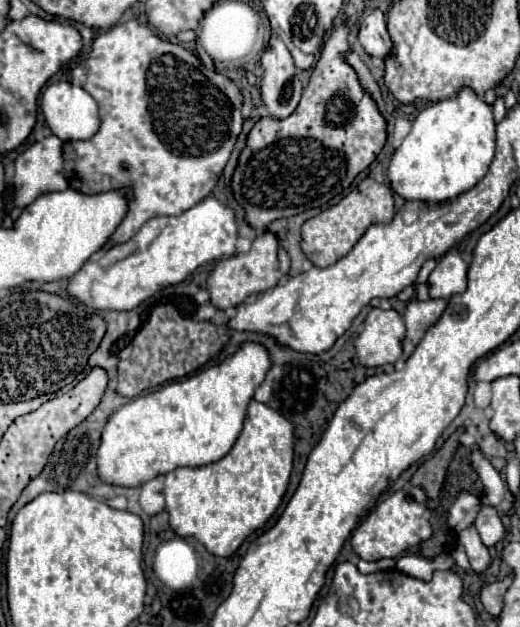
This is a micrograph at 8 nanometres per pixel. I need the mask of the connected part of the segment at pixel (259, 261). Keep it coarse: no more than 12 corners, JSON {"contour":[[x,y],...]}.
{"contour":[[263,232],[249,252],[223,258],[207,276],[215,308],[227,310],[279,284],[287,252]]}

